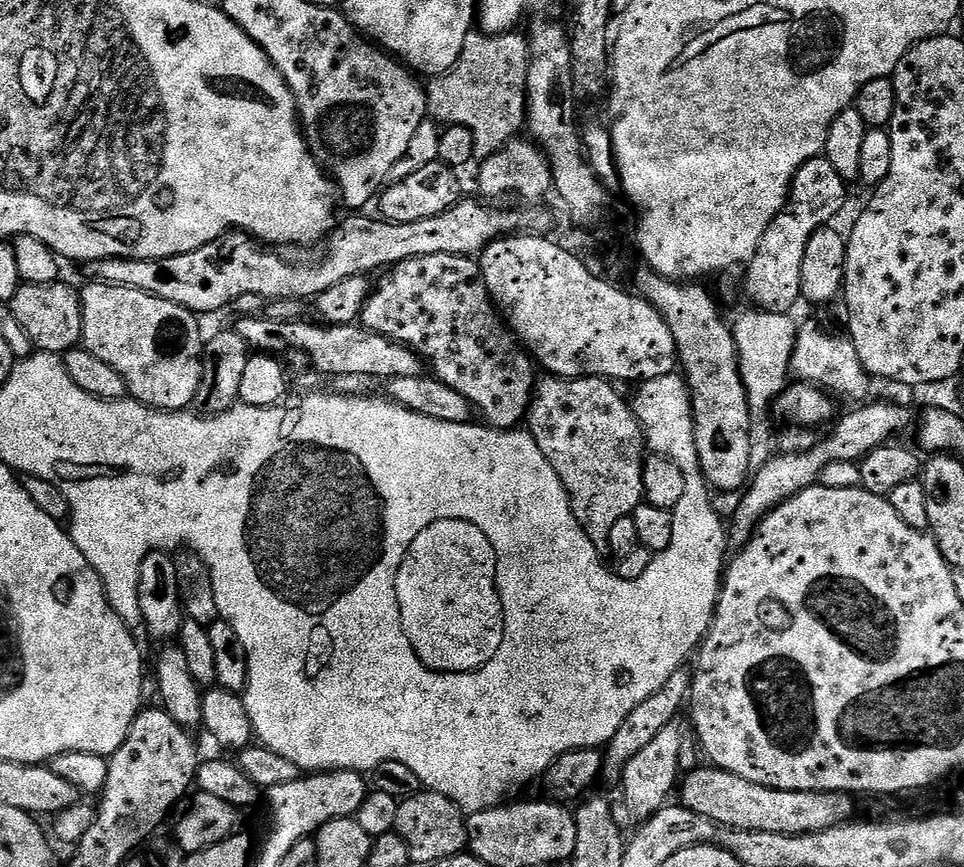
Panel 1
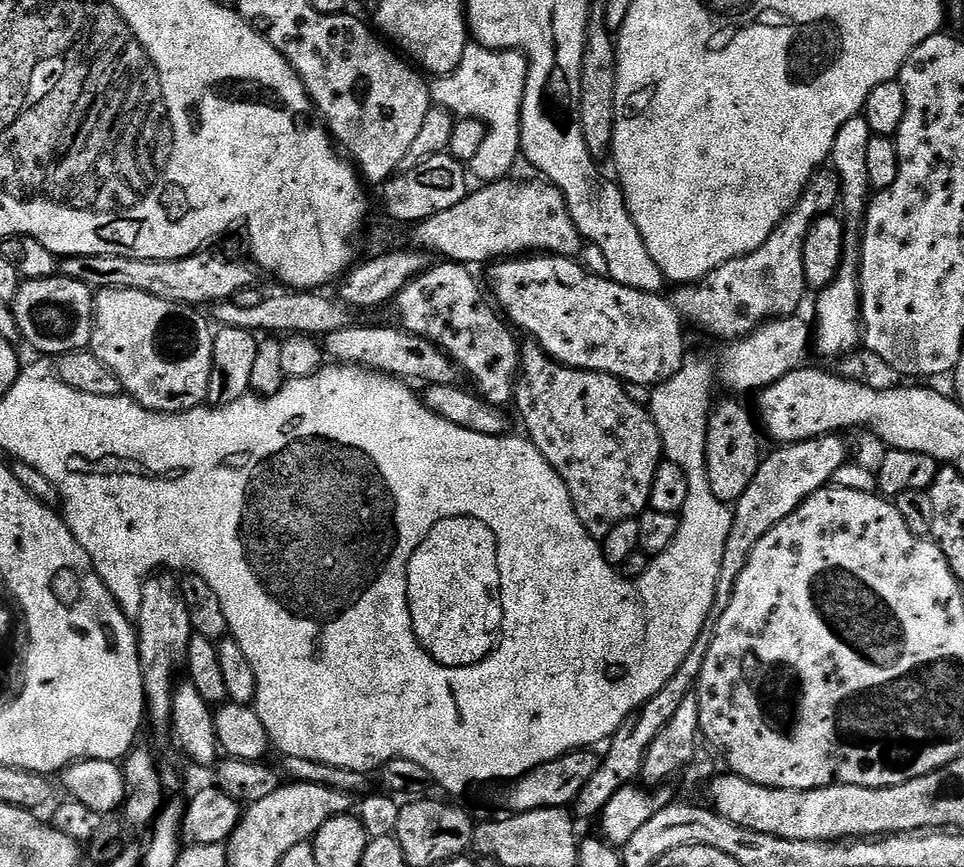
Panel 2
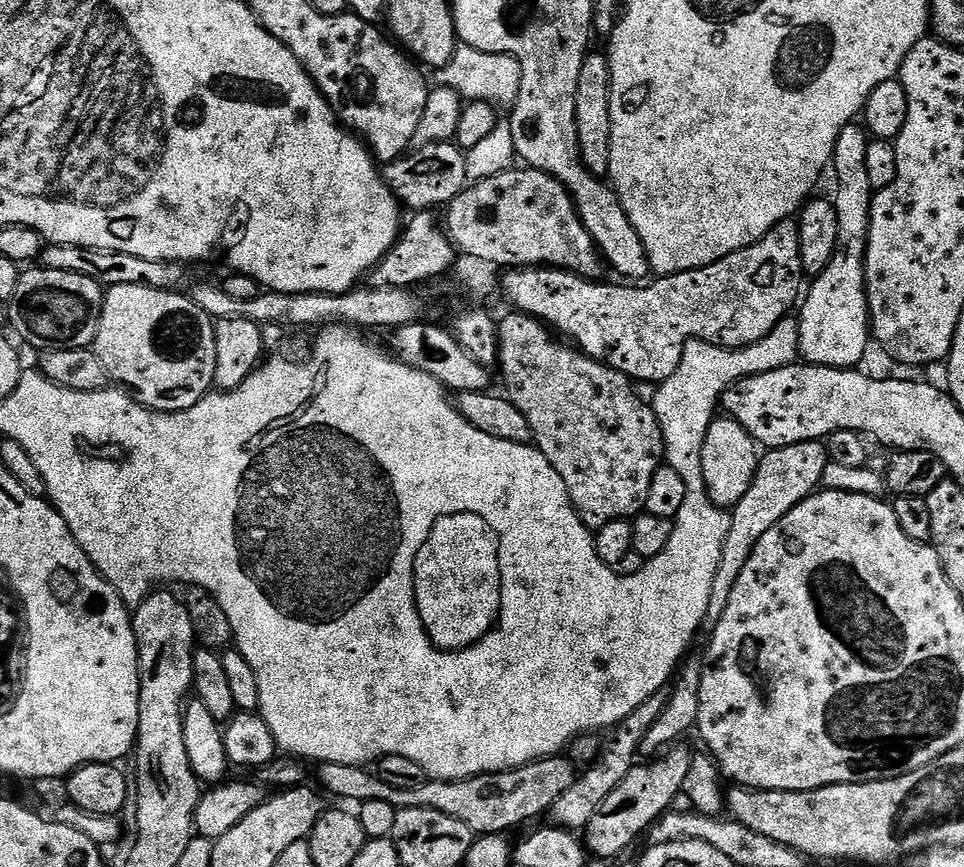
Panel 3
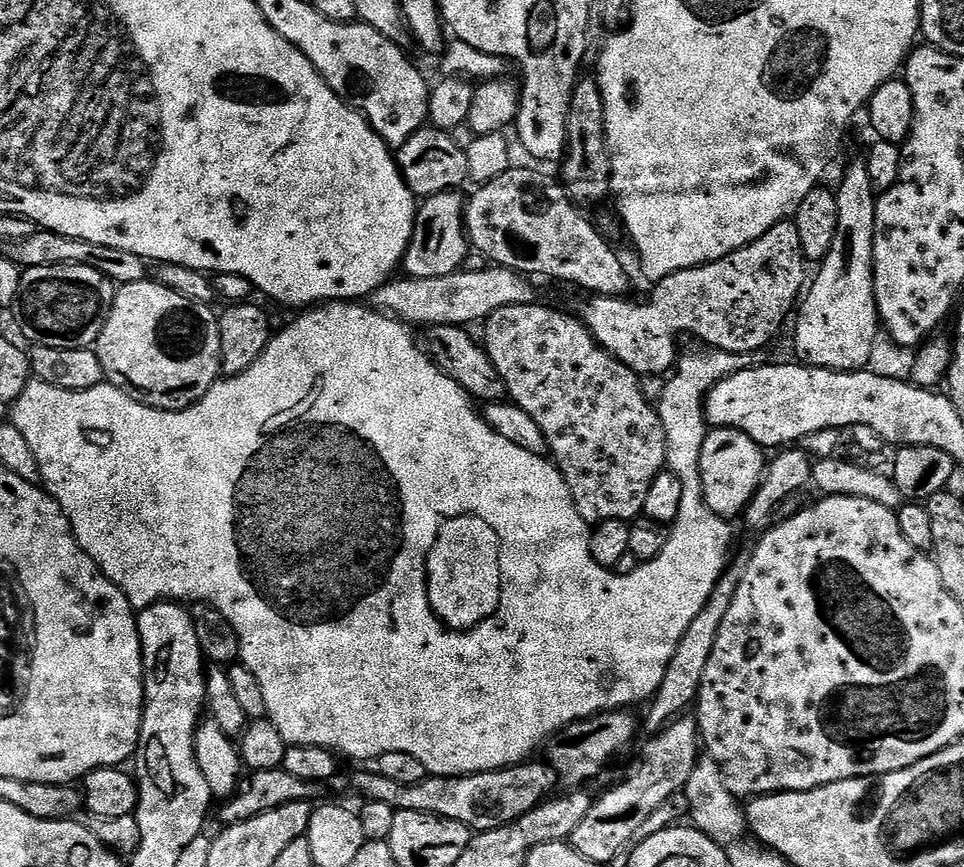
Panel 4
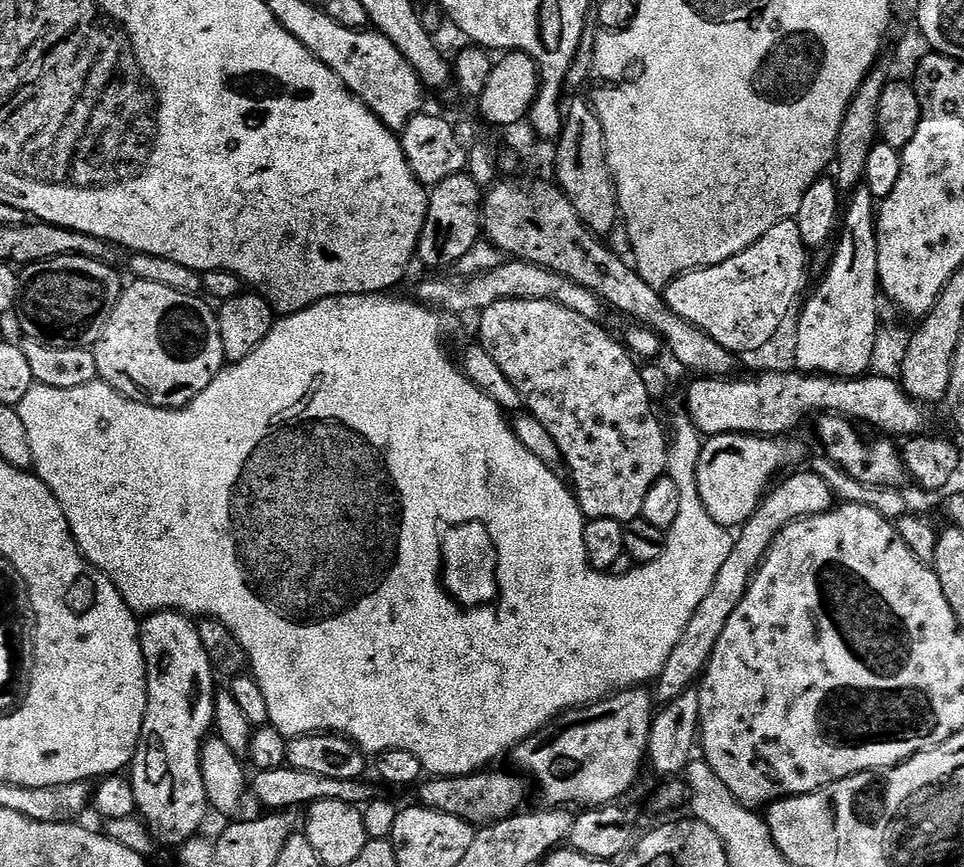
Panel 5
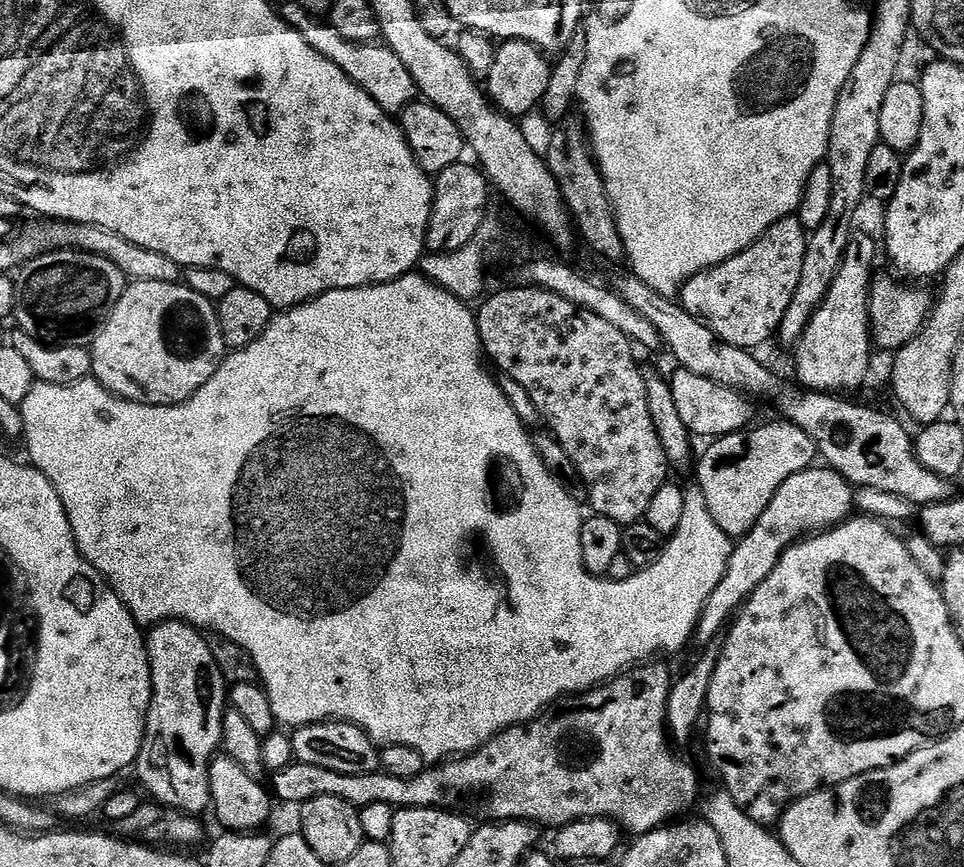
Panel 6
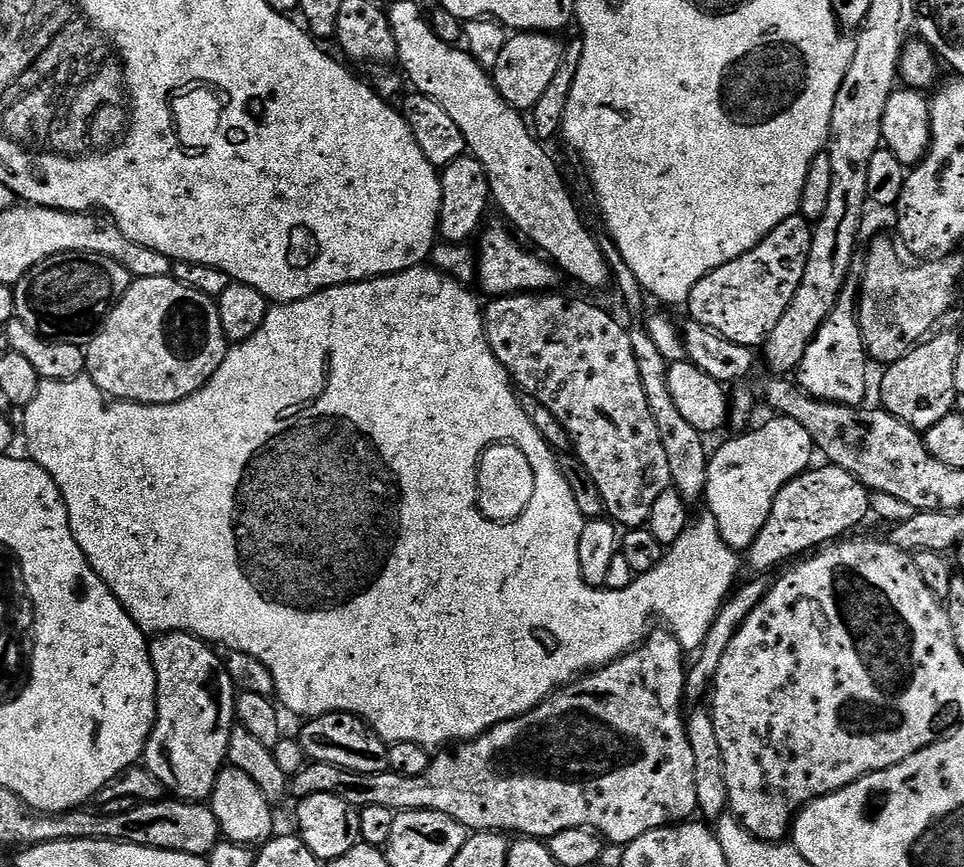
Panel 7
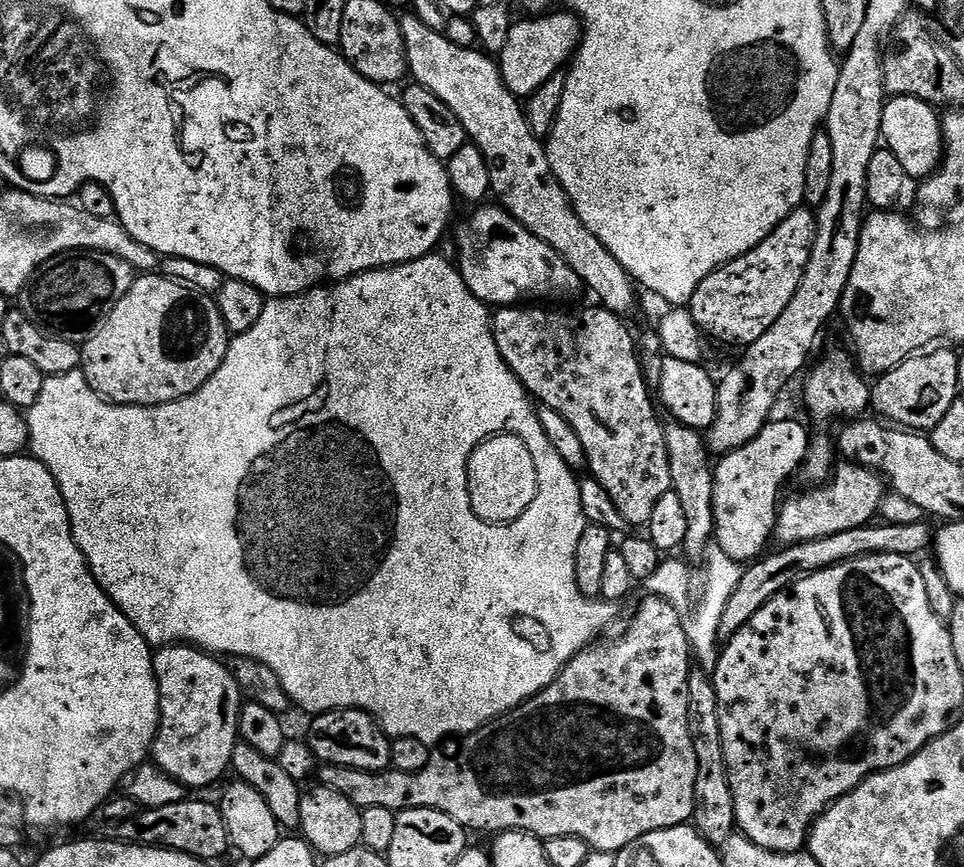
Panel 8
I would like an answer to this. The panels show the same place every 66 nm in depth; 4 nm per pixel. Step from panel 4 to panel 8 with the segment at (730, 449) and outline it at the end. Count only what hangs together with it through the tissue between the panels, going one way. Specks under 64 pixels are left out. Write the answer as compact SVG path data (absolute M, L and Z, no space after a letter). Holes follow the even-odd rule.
M773 419L758 438L719 457L714 468L715 547L741 562L765 555L768 540L770 544L776 531L776 514L782 500L780 487L801 471L809 443L810 432L798 421Z

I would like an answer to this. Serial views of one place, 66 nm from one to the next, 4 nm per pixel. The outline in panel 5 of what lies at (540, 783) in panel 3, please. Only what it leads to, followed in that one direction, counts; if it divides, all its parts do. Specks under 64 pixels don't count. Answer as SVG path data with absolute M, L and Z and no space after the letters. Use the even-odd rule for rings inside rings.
M491 772L427 779L419 787L419 803L423 807L462 818L473 826L487 826L500 820L507 820L523 807L527 783L519 775L516 777L502 772Z

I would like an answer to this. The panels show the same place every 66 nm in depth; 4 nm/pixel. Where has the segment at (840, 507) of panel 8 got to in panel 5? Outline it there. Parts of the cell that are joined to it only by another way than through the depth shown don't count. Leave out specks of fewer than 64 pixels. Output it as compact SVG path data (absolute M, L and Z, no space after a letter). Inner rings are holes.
M811 470L796 472L780 486L778 484L769 491L756 513L735 533L732 549L722 570L718 570L718 578L714 578L714 586L710 586L706 598L702 598L698 605L698 610L694 610L694 618L690 618L686 630L682 630L682 638L678 638L678 646L674 646L670 658L666 658L666 666L660 679L654 684L654 696L661 705L678 698L678 694L693 687L703 677L714 654L714 646L718 646L718 638L722 638L722 630L726 630L726 622L730 622L734 610L738 610L738 602L742 602L752 577L763 564L764 556L770 550L774 538L778 538L778 534L794 521L817 516L833 507L834 495L830 486Z

